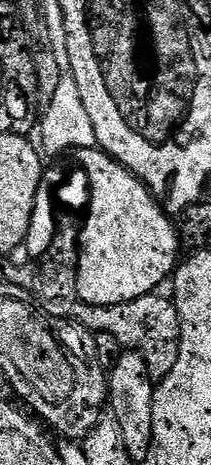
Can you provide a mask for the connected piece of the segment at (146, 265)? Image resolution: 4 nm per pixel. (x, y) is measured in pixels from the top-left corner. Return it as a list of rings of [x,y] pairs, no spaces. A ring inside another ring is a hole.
[[[95,147],[93,149],[71,149],[69,153],[59,156],[57,158],[57,160],[55,160],[55,161],[58,161],[58,162],[56,162],[54,166],[49,166],[49,168],[47,168],[45,170],[46,174],[48,175],[48,185],[44,184],[43,181],[39,184],[39,191],[38,191],[38,194],[36,195],[36,203],[34,204],[34,214],[32,215],[32,223],[28,227],[28,235],[26,236],[26,239],[24,242],[24,244],[28,247],[28,251],[30,252],[31,258],[38,259],[38,256],[40,256],[41,253],[45,251],[45,249],[47,249],[47,251],[53,250],[54,244],[56,244],[56,237],[58,237],[58,221],[56,221],[56,231],[54,231],[54,221],[52,221],[52,223],[50,223],[50,220],[49,220],[48,216],[46,215],[46,212],[48,211],[48,208],[50,206],[50,201],[48,201],[48,193],[50,193],[50,181],[52,181],[52,179],[54,179],[54,181],[56,181],[56,179],[58,179],[58,177],[60,177],[60,175],[62,175],[62,191],[60,191],[60,197],[62,197],[62,199],[58,199],[58,201],[56,201],[56,203],[58,203],[58,205],[62,205],[62,203],[64,203],[64,201],[68,201],[68,203],[70,203],[70,199],[72,199],[72,203],[80,203],[80,201],[82,201],[82,199],[86,199],[86,195],[88,195],[88,189],[90,189],[90,183],[94,183],[93,217],[94,217],[94,223],[96,223],[96,239],[94,239],[94,241],[98,241],[98,243],[100,243],[100,247],[94,247],[94,269],[90,269],[90,267],[74,267],[74,295],[76,295],[77,300],[78,299],[82,300],[82,303],[85,303],[86,305],[115,305],[116,303],[128,303],[132,299],[140,299],[144,295],[148,295],[149,293],[155,292],[155,290],[157,290],[159,288],[157,285],[162,285],[165,283],[165,281],[167,284],[168,278],[171,276],[171,274],[173,274],[176,266],[179,264],[179,261],[180,261],[180,256],[178,257],[178,253],[180,254],[180,242],[178,240],[178,231],[177,231],[175,222],[173,220],[171,220],[171,218],[168,216],[166,210],[163,209],[161,204],[159,204],[159,202],[155,199],[155,197],[152,196],[149,189],[147,189],[147,187],[146,187],[146,184],[144,184],[143,181],[138,180],[138,178],[135,177],[134,174],[131,173],[129,169],[124,168],[123,165],[121,165],[119,163],[119,161],[115,161],[114,158],[108,156],[107,153],[102,152],[102,150],[97,147]],[[70,189],[82,189],[82,193],[76,193],[76,195],[80,195],[80,201],[76,201],[76,195],[74,195],[74,193],[68,193],[68,191],[70,191]]]

